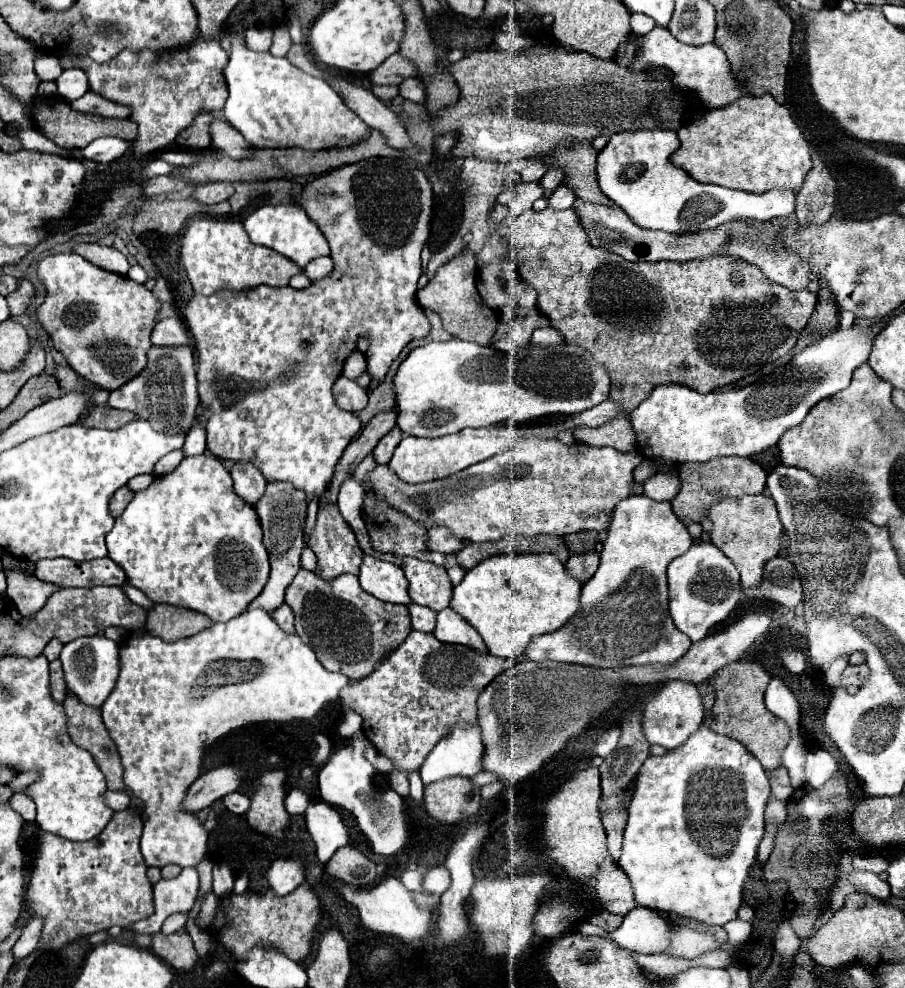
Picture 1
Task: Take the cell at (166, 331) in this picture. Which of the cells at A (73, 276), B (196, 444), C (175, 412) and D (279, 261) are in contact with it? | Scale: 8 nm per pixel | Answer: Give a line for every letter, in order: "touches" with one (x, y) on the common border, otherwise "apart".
A: touches (152, 331)
B: apart
C: touches (171, 347)
D: touches (187, 329)

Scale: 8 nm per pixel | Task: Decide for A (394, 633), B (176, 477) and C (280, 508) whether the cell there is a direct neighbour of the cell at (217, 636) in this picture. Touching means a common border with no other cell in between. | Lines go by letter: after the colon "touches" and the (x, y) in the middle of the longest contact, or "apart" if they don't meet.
A: touches (319, 660)
B: touches (231, 618)
C: touches (259, 608)

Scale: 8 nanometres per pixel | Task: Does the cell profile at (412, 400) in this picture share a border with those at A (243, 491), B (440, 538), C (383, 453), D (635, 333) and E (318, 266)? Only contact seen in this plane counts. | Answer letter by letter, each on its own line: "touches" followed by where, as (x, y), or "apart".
A: apart
B: apart
C: touches (400, 429)
D: touches (595, 361)
E: apart

